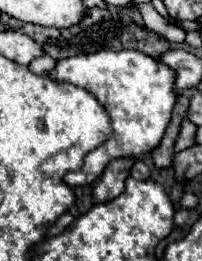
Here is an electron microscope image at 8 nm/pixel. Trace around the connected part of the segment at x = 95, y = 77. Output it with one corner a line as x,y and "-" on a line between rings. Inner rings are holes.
101,49
89,55
75,55
61,59
57,67
49,73
49,77
91,91
99,99
99,103
107,109
113,125
111,139
105,141
95,151
87,153
85,165
79,171
67,173
63,181
69,187
89,185
95,179
99,179
99,175
111,161
151,153
161,143
161,137
165,135
165,129
171,121
171,113
177,101
175,75
177,73
169,65
163,65
159,59
153,59
151,55
135,49
123,49
123,51

